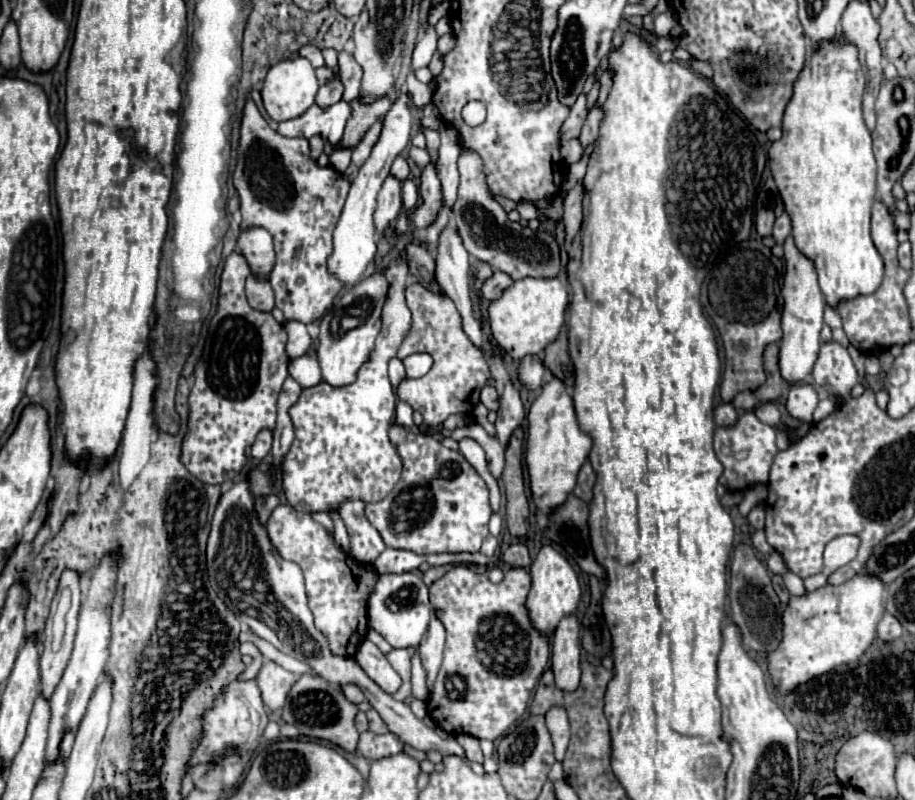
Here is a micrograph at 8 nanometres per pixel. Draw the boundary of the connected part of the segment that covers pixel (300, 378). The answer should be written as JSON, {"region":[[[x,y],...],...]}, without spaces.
{"region":[[[306,353],[290,363],[290,375],[302,385],[302,387],[312,387],[322,381],[322,371],[318,365],[316,355]]]}

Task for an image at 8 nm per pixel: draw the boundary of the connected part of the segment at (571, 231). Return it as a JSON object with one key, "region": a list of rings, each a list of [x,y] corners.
{"region":[[[582,183],[570,189],[564,197],[564,227],[566,227],[566,247],[572,243],[574,235],[582,225]]]}

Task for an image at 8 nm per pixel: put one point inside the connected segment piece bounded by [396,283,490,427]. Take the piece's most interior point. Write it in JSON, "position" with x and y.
{"position":[459,370]}

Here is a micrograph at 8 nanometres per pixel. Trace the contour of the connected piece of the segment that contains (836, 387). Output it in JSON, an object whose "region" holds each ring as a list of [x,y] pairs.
{"region":[[[836,341],[820,345],[818,361],[814,363],[810,375],[814,385],[826,389],[836,397],[848,397],[850,389],[858,383],[858,373],[846,347]]]}

